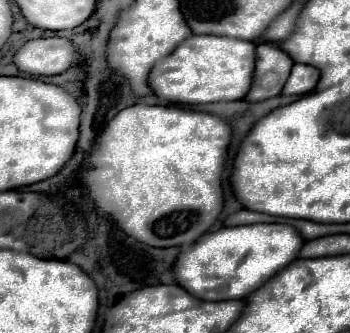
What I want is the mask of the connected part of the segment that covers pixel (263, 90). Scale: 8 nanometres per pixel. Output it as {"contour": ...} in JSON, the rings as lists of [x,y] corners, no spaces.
{"contour":[[[271,43],[257,45],[253,85],[245,95],[245,101],[265,101],[277,97],[291,73],[293,61],[285,51]]]}

